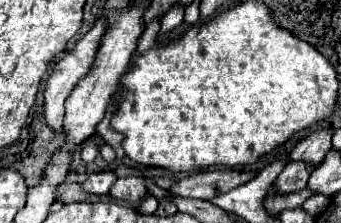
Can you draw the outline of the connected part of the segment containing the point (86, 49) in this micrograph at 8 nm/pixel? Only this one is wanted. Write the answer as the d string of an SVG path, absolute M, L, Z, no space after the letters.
M101 16L95 26L85 34L77 46L63 58L59 60L55 72L51 74L47 88L45 88L45 118L47 124L63 132L63 102L77 84L79 78L83 78L89 72L89 66L93 64L95 52L99 48L99 40L105 34L105 16Z

